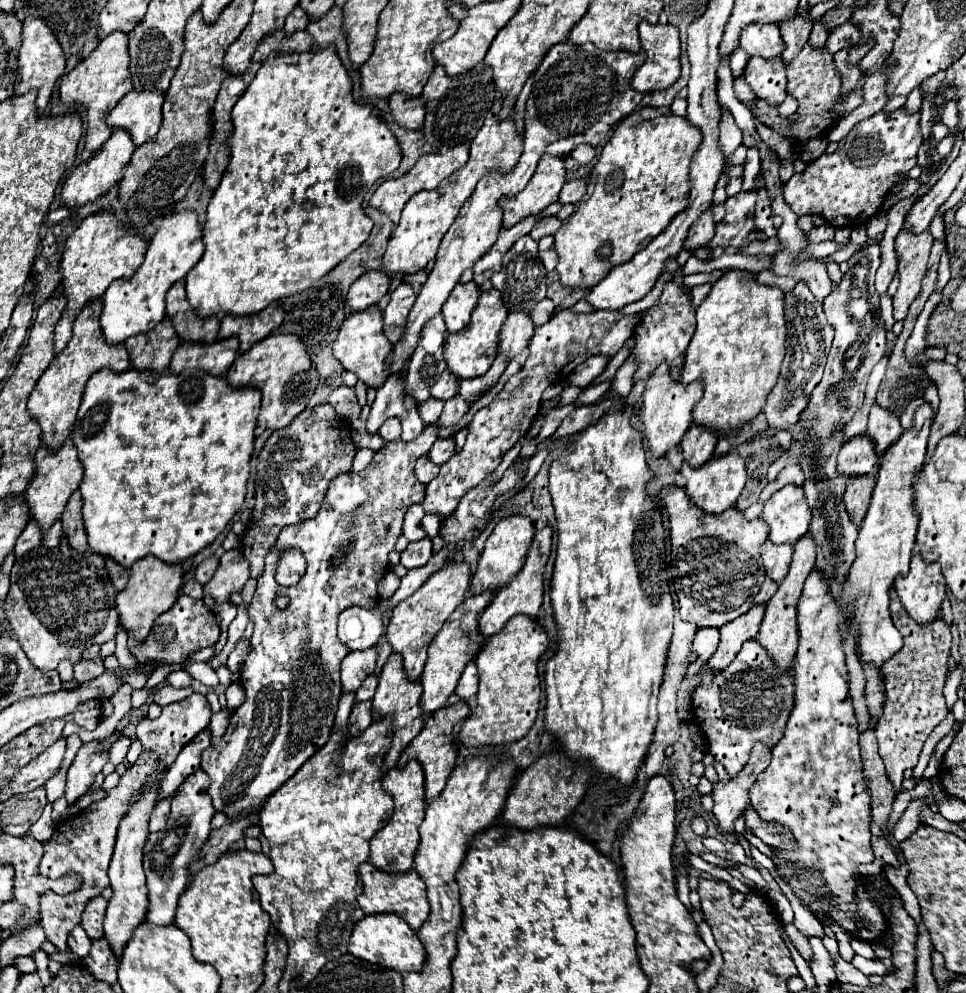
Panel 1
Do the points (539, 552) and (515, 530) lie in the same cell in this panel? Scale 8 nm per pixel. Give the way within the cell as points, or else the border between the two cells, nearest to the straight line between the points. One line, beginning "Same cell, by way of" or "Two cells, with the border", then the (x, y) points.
Two cells, with the border (495, 592), (513, 580), (521, 571), (536, 530)

